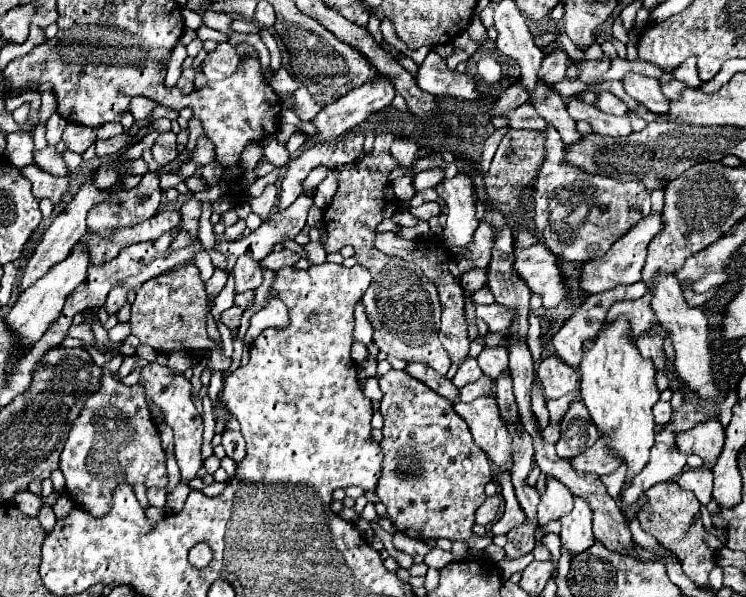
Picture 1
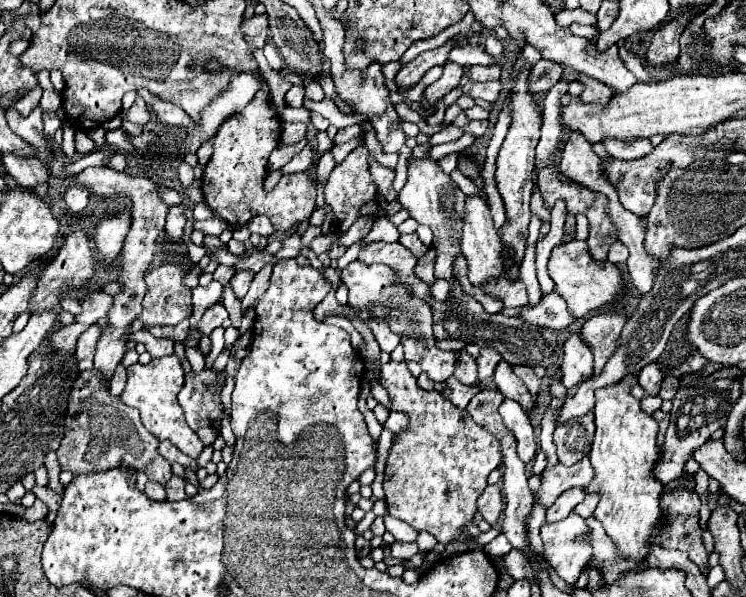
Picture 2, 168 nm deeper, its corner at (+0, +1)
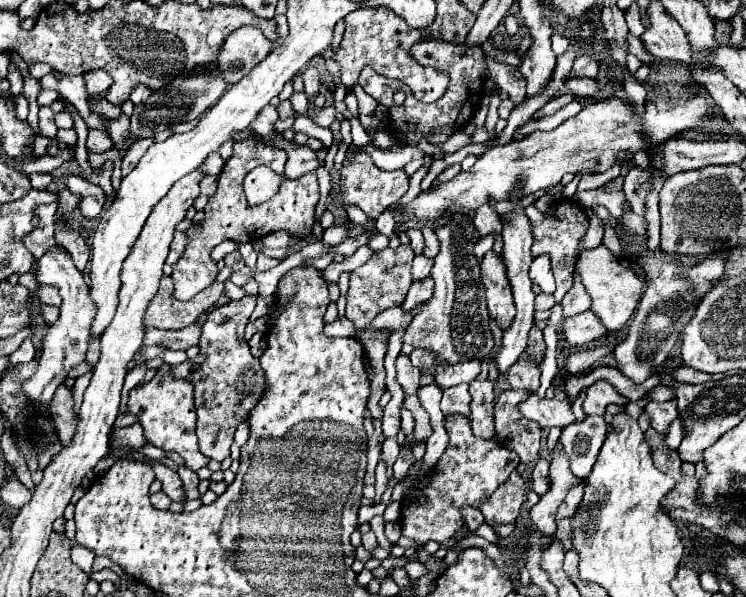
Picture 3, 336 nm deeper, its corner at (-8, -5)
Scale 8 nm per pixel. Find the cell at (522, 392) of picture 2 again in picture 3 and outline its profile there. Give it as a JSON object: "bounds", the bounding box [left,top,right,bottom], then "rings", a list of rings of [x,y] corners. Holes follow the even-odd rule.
{"bounds":[518,392,574,428],"rings":[[[530,392],[526,400],[518,404],[518,410],[528,420],[534,420],[540,428],[552,428],[552,426],[568,426],[574,422],[574,414],[570,410],[568,400],[560,398],[540,398],[536,392]]]}

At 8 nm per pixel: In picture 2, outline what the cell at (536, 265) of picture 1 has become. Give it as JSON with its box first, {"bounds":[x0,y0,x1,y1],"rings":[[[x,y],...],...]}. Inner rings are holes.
{"bounds":[548,240,624,318],"rings":[[[572,240],[556,246],[548,262],[548,274],[556,284],[556,292],[568,302],[568,308],[572,314],[576,314],[576,318],[588,316],[590,312],[612,304],[624,288],[620,270],[608,260],[596,260],[588,250],[586,240]]]}

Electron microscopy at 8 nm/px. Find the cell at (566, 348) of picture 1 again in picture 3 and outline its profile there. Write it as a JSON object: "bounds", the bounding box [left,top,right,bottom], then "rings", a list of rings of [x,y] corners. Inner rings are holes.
{"bounds":[582,380,628,416],"rings":[[[598,380],[598,382],[594,382],[592,386],[586,388],[586,400],[584,400],[582,408],[584,408],[584,414],[588,414],[588,416],[590,414],[602,416],[606,404],[622,404],[624,406],[626,402],[628,400],[624,396],[620,396],[610,382]]]}

